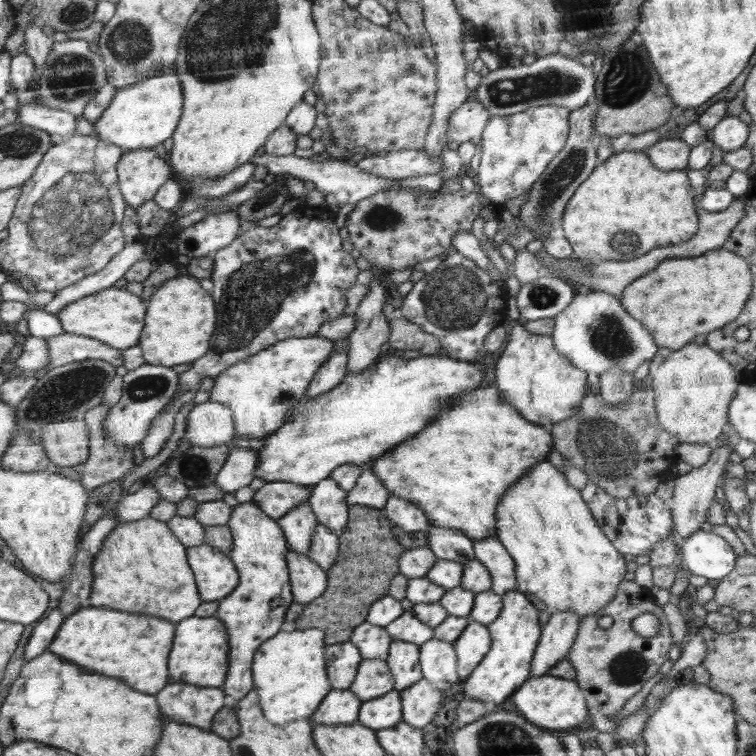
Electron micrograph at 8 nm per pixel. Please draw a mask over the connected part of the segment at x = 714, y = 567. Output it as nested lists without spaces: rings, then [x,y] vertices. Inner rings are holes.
[[[699,530],[682,543],[682,565],[690,570],[691,574],[704,576],[708,580],[721,580],[734,568],[736,552],[724,538],[710,532]]]

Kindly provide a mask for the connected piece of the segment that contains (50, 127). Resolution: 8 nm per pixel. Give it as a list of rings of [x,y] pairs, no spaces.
[[[38,103],[19,105],[16,111],[20,122],[41,128],[50,135],[57,134],[63,137],[76,131],[78,117],[70,112]]]

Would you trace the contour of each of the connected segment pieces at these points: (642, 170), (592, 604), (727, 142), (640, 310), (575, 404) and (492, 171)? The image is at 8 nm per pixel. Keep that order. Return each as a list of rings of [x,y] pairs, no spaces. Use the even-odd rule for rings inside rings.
[[[625,151],[611,155],[603,164],[599,164],[589,179],[577,189],[578,196],[574,196],[574,200],[569,201],[570,208],[565,209],[565,215],[560,224],[559,232],[568,239],[573,254],[576,255],[576,257],[590,259],[595,263],[600,263],[603,260],[632,260],[632,258],[636,258],[636,256],[646,254],[648,250],[652,250],[652,248],[656,248],[656,246],[668,247],[670,245],[684,243],[686,240],[693,238],[694,234],[697,234],[698,218],[696,218],[696,208],[694,208],[694,190],[692,190],[692,186],[690,186],[688,174],[686,174],[684,170],[662,171],[658,169],[653,165],[653,162],[650,161],[649,155],[644,151]]]
[[[549,460],[530,467],[522,479],[510,486],[506,500],[502,500],[502,508],[497,508],[497,532],[498,540],[501,540],[516,562],[516,590],[531,596],[529,599],[537,605],[539,612],[576,612],[584,620],[586,616],[600,612],[602,607],[613,602],[620,578],[626,574],[623,554],[618,552],[597,523],[581,496],[581,489],[574,488]]]
[[[726,116],[711,131],[713,142],[722,152],[732,152],[745,147],[751,126],[738,116]]]
[[[720,247],[694,258],[672,258],[662,262],[654,272],[626,286],[620,298],[630,316],[640,320],[653,334],[659,347],[678,350],[693,342],[693,338],[698,334],[708,335],[721,329],[728,322],[732,323],[750,297],[750,290],[752,290],[752,272],[748,270],[746,257]]]
[[[520,320],[511,332],[510,341],[496,362],[496,386],[525,420],[550,431],[554,423],[570,419],[581,410],[585,400],[586,371],[558,352],[552,335],[530,332]]]
[[[556,105],[537,106],[524,112],[517,112],[508,116],[492,116],[484,127],[481,135],[482,160],[476,175],[479,193],[488,203],[500,207],[508,200],[524,195],[537,183],[539,177],[547,170],[552,160],[568,142],[570,120],[572,114],[568,108]]]

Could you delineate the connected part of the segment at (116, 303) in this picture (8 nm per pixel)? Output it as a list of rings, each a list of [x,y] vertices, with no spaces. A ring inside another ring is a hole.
[[[110,287],[76,300],[58,312],[56,317],[60,319],[66,333],[89,336],[125,351],[138,344],[147,314],[146,304],[140,300],[140,296],[132,294],[124,287]]]

